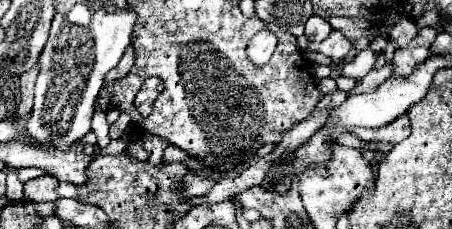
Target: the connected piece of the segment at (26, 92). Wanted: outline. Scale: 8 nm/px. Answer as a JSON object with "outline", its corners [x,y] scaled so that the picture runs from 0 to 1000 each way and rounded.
{"outline":[[[75,284],[66,310],[58,310],[58,319],[44,328],[44,389],[49,389],[49,441],[44,441],[44,476],[40,476],[44,511],[53,511],[71,476],[80,328],[84,328],[84,284]]]}

